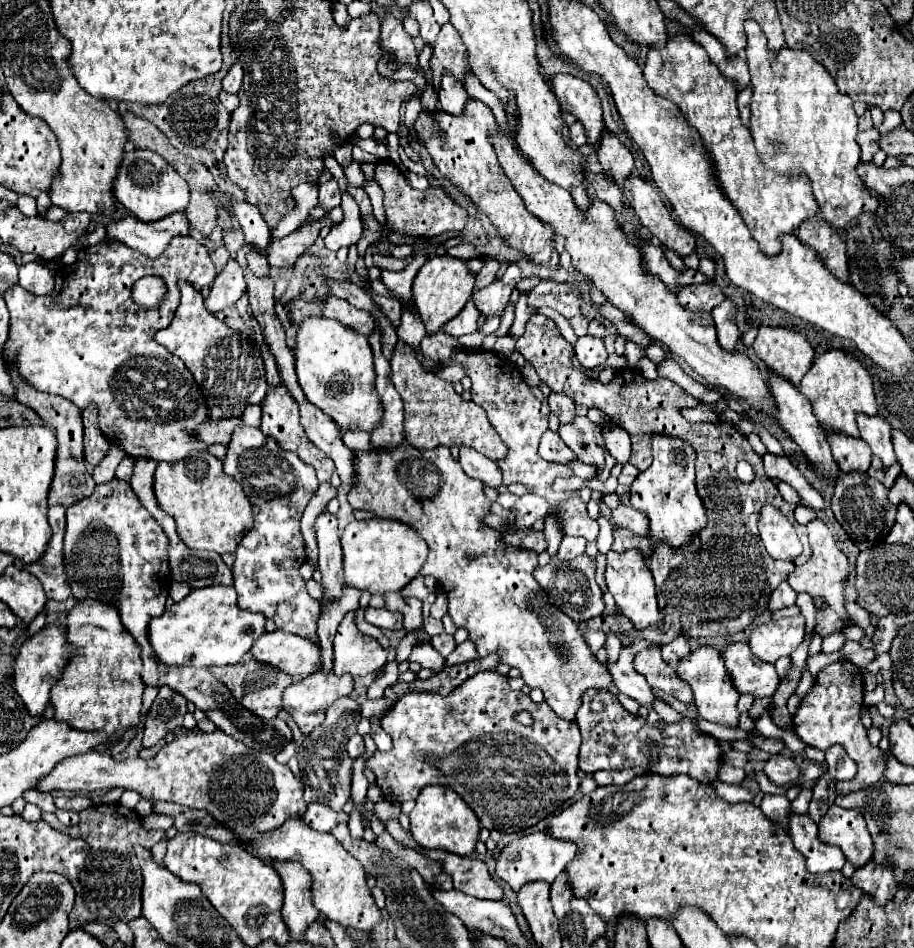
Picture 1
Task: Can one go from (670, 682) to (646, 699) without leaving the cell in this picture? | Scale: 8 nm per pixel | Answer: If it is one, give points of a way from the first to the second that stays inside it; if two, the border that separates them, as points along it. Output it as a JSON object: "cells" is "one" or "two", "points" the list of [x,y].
{"cells":"two","points":[[651,688],[646,678],[634,669],[633,660],[640,651],[648,647],[662,647]]}

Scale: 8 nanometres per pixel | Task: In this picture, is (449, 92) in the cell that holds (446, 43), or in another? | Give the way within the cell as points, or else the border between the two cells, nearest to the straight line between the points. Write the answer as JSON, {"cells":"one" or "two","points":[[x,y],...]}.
{"cells":"two","points":[[437,94],[439,94],[440,92],[440,83],[444,75],[450,74],[451,76],[456,77],[456,79],[458,79],[460,83],[464,84]]}

